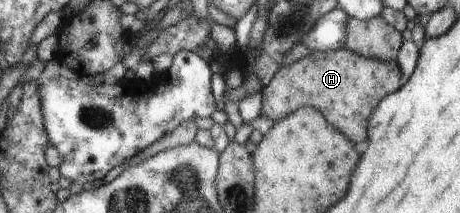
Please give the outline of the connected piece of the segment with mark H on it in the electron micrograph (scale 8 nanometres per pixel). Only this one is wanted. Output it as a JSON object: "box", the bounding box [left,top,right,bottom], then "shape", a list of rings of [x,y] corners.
{"box":[260,48,400,143],"shape":[[[344,48],[310,52],[303,59],[282,66],[262,89],[260,115],[273,121],[291,114],[302,106],[312,106],[328,115],[338,131],[344,131],[352,143],[366,137],[366,119],[384,97],[398,90],[400,70],[396,61],[368,58]]]}

